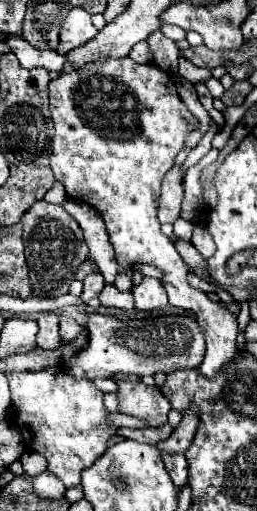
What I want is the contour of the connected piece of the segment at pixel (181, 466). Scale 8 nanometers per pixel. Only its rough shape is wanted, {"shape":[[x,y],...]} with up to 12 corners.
{"shape":[[161,452],[171,480],[181,488],[187,482],[185,454]]}

